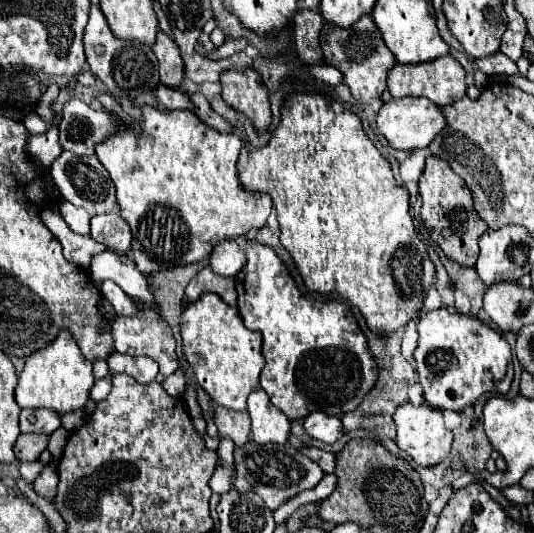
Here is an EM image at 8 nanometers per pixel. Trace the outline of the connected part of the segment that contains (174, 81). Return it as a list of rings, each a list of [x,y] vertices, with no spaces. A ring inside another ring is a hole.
[[[157,32],[157,42],[153,44],[153,52],[159,60],[161,84],[167,88],[177,88],[183,80],[183,60],[179,56],[177,44],[165,32]]]

